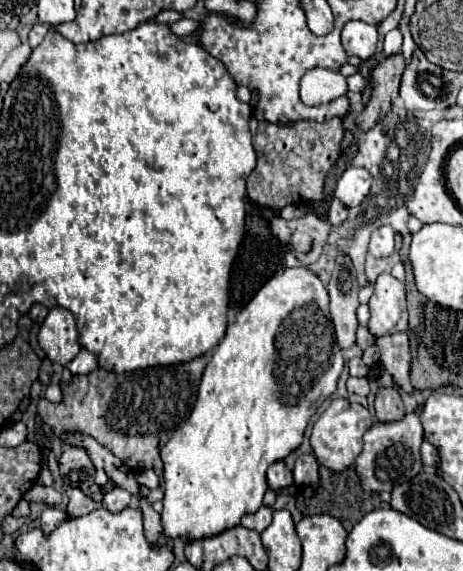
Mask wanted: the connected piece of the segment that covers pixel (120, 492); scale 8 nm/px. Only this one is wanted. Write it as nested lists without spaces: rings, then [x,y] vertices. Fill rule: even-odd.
[[[112,488],[110,492],[106,492],[106,496],[102,500],[102,506],[114,514],[122,512],[128,504],[130,504],[130,492],[126,492],[124,488]]]

